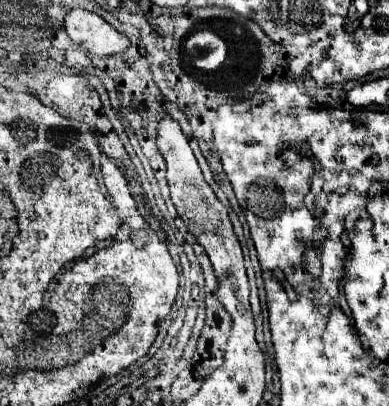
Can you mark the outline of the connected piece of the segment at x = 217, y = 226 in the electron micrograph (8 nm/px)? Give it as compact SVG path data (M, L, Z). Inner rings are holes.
M166 116L160 122L156 144L168 164L168 186L170 186L172 202L178 210L178 216L184 220L184 224L188 226L188 230L196 238L196 242L206 250L206 254L214 266L214 276L218 278L218 300L222 304L250 304L242 248L232 230L228 210L220 204L216 194L212 192L212 188L206 184L188 140L184 138L180 126L170 116Z

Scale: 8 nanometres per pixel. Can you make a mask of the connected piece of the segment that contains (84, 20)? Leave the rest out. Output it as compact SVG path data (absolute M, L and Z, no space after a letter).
M72 10L66 16L64 28L76 44L98 56L118 54L130 48L130 40L124 34L88 10Z

